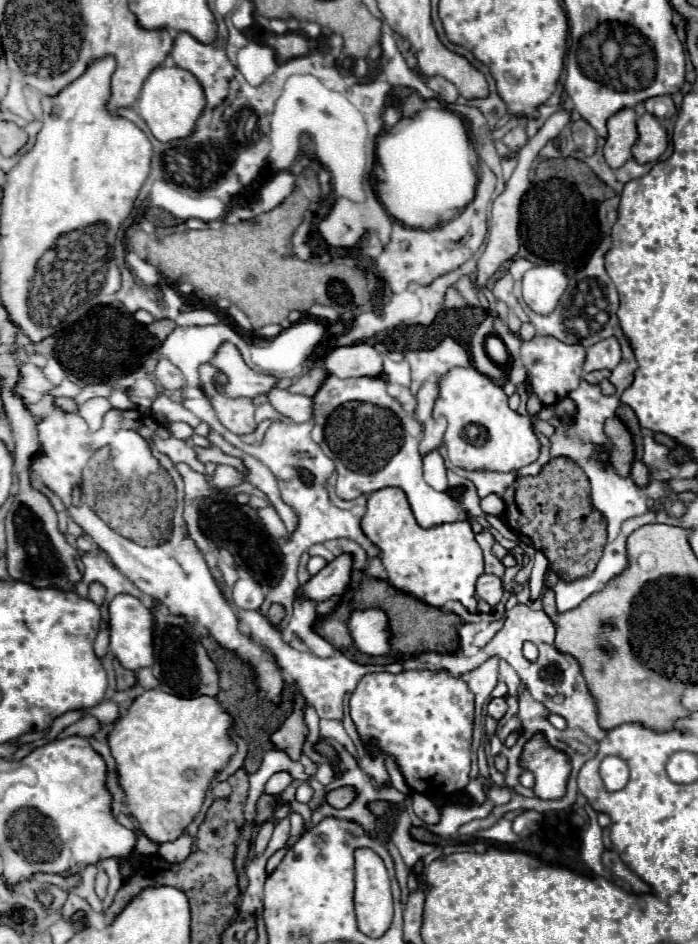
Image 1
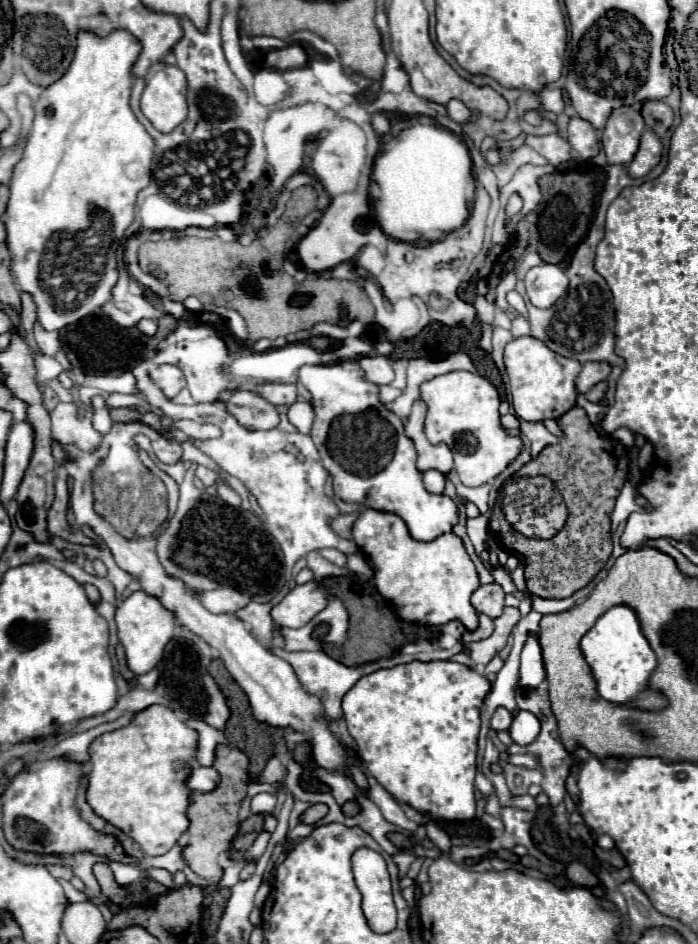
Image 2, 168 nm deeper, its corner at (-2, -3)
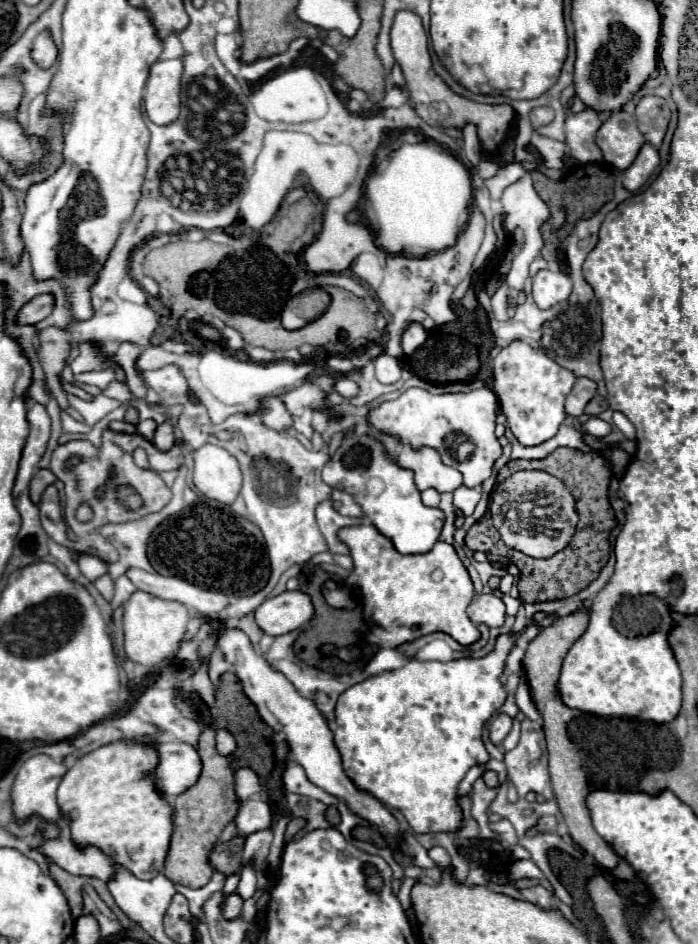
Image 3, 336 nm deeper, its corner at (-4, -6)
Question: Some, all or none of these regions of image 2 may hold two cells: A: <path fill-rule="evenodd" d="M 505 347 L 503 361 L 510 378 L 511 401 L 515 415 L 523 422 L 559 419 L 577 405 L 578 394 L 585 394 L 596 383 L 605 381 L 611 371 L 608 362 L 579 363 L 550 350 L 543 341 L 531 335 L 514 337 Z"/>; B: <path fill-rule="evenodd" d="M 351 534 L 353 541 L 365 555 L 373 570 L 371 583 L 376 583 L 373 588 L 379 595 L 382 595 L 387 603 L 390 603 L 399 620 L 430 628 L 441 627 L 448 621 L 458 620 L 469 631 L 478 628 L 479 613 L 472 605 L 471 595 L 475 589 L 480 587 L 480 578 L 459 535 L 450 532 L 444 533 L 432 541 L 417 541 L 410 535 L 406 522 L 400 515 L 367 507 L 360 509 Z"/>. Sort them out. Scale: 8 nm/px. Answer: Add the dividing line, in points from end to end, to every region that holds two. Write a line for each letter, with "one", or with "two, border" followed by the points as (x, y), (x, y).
A: two, border (583, 364), (574, 382), (575, 389), (579, 393)
B: one

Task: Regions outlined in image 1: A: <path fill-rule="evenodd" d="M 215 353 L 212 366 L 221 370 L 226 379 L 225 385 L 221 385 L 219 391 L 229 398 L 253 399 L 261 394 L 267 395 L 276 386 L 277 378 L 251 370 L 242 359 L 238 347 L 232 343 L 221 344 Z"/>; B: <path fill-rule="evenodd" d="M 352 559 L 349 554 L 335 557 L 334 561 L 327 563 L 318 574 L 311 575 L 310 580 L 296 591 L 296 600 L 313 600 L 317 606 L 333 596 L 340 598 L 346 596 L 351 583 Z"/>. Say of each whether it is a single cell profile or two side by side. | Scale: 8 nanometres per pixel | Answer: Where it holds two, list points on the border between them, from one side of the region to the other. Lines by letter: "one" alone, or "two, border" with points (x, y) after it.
A: one
B: one

